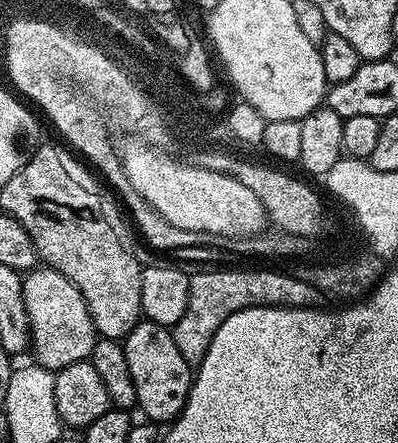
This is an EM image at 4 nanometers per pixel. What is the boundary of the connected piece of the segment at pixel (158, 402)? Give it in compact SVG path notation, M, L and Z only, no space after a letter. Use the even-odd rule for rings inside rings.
M139 320L132 328L132 332L124 339L124 356L128 360L128 372L132 372L132 384L136 384L137 409L143 410L146 413L143 415L155 424L173 422L188 400L192 381L192 367L184 360L184 356L180 356L180 348L176 348L173 333L167 327L155 322Z

